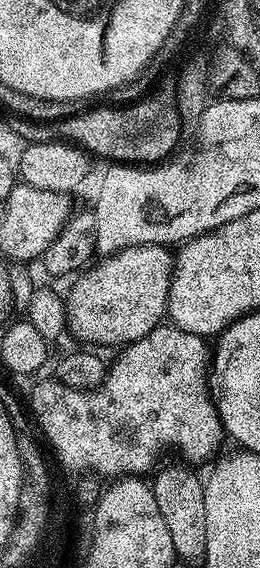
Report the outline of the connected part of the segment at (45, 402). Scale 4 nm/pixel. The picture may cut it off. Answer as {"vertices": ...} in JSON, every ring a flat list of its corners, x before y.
{"vertices":[[171,322,161,323,160,327,150,330,150,334,146,334,140,340,131,341,123,349,124,353,116,361,111,361,108,376,104,379,104,385,96,389,94,392,83,392,82,390,74,390,70,386,66,386,60,380,49,378,49,380,37,379,36,385,32,388,32,408,30,404,30,412,40,423,40,428,44,431,46,439,52,443,52,448,56,451,56,456,68,468,80,468,79,470,91,470,93,473,99,474,106,478,123,478,126,476,139,477,141,474,148,474,153,471,152,463,160,456,160,451,164,447,173,444,174,447,180,448,184,454,183,459,188,462,196,462,192,460,204,460,223,440,226,440,226,433,220,416,216,413,216,401,213,393,210,391,210,344,205,337,198,334,190,334,186,330,177,328]]}

